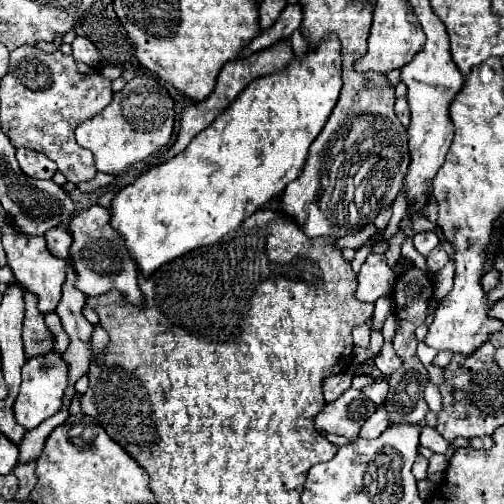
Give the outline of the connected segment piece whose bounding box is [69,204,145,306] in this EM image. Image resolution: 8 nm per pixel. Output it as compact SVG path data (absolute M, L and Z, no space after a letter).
M93 204L87 210L73 216L69 230L73 236L69 256L73 258L73 268L77 272L77 282L75 282L77 288L85 296L99 296L109 290L119 290L121 296L129 304L141 306L145 296L137 286L137 268L135 268L135 262L131 260L131 256L127 256L123 240L119 240L119 236L115 236L115 232L111 232L109 210L103 208L101 204Z

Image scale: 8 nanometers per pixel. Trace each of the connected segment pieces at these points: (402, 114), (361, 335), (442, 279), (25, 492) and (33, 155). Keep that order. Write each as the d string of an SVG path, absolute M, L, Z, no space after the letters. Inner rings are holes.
M397 98L395 114L397 114L397 118L401 120L403 126L409 126L409 104L407 104L407 98Z
M369 322L359 324L352 330L353 343L357 347L367 348L370 344L371 326Z
M453 260L449 262L438 273L438 282L435 287L435 299L440 302L452 289L455 266Z
M31 460L31 462L23 462L23 464L17 464L13 474L19 478L19 492L15 496L15 500L25 500L29 496L29 492L35 488L37 484L37 474L35 474L35 462L37 460Z
M17 148L17 162L19 162L21 170L33 178L49 180L57 172L57 164L53 160L49 160L41 152L35 152L29 148Z

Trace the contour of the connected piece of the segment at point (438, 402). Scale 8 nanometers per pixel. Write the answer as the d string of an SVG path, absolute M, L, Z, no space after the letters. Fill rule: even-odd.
M428 378L428 384L424 390L424 399L429 409L435 413L439 413L442 408L442 397L437 386L435 386Z

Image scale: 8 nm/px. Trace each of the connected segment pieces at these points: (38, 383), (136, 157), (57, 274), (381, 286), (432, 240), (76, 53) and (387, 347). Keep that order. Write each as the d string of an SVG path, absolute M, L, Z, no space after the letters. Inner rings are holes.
M51 350L47 354L29 358L23 366L23 382L21 382L21 390L19 390L19 396L15 400L15 408L13 408L17 422L21 426L25 426L27 430L31 430L31 428L39 426L45 418L59 412L63 406L65 390L69 388L67 378L69 378L69 366L63 360L61 352Z
M135 76L123 90L113 94L109 106L105 106L91 120L85 120L85 124L75 130L75 136L83 148L93 152L99 172L123 174L133 164L167 146L173 134L173 124L175 102L169 92L161 90L157 80L151 76Z
M9 218L3 220L1 232L3 232L3 248L7 254L7 264L11 266L19 286L23 286L23 290L29 290L39 296L39 310L43 314L55 310L61 300L61 286L65 282L65 260L51 256L51 252L47 250L45 236L23 234L23 232L19 232L19 228L15 228L13 220L9 220Z
M369 254L365 264L361 266L357 278L357 300L375 302L381 296L387 296L395 284L395 272L387 266L383 254Z
M419 232L419 234L413 236L413 240L415 240L417 252L423 254L423 256L427 256L439 244L439 238L437 238L435 232Z
M77 36L71 44L73 48L73 58L87 64L87 66L97 66L99 64L99 54L97 54L97 48L83 36Z
M385 342L385 344L383 344L381 352L379 352L377 358L375 358L375 366L377 366L377 368L381 370L381 374L387 376L387 378L403 366L403 360L395 354L395 348L393 348L391 342Z

